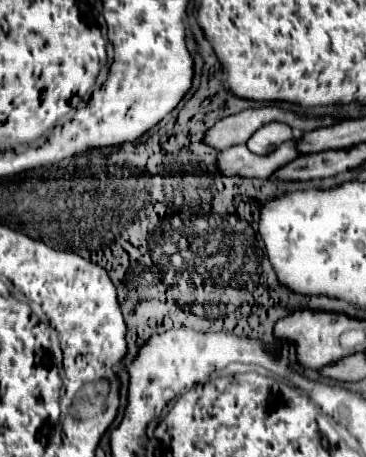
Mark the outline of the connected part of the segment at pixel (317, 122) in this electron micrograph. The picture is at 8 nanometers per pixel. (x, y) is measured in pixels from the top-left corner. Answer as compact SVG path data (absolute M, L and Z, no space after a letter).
M261 107L261 109L247 109L217 121L211 129L207 129L203 141L213 149L223 151L233 145L245 143L255 129L271 121L283 121L301 131L313 131L323 125L333 125L333 119L299 119L291 111L283 111L279 107Z

